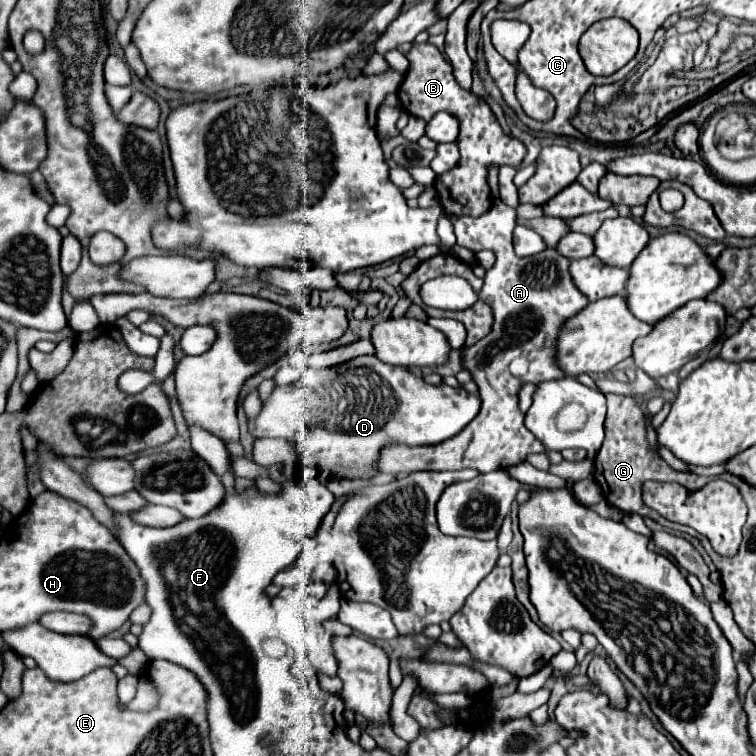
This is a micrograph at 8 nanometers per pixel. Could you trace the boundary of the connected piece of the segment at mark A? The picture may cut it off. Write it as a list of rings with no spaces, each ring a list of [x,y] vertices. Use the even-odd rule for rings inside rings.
[[[498,201],[492,205],[492,209],[482,215],[482,217],[462,217],[462,215],[448,215],[448,219],[454,225],[454,233],[458,239],[460,247],[466,247],[470,251],[480,251],[480,249],[490,249],[496,255],[496,263],[486,271],[484,275],[484,287],[479,293],[474,293],[470,283],[462,277],[454,277],[454,275],[444,275],[444,277],[436,277],[430,279],[428,283],[422,285],[420,289],[420,297],[426,305],[436,307],[436,309],[446,309],[446,311],[460,311],[460,309],[468,309],[470,305],[474,305],[476,301],[482,300],[490,307],[494,313],[494,323],[492,323],[492,331],[482,337],[478,343],[470,345],[470,347],[462,347],[462,363],[464,369],[472,373],[472,381],[476,381],[478,389],[480,389],[480,399],[482,399],[482,411],[478,413],[478,419],[474,419],[474,423],[470,423],[470,427],[466,427],[466,431],[462,431],[462,435],[456,435],[454,439],[442,441],[438,445],[422,445],[422,447],[408,447],[404,443],[388,443],[382,451],[380,457],[374,463],[374,469],[378,473],[392,473],[392,475],[408,475],[410,471],[426,471],[426,469],[434,469],[434,471],[454,471],[454,469],[476,469],[478,473],[490,473],[496,469],[506,469],[512,465],[522,463],[530,453],[544,453],[546,449],[542,449],[542,443],[538,443],[538,439],[534,439],[534,435],[524,427],[524,415],[518,409],[518,391],[522,387],[522,383],[542,383],[542,381],[550,381],[550,379],[560,379],[564,377],[562,371],[558,371],[558,365],[554,363],[554,339],[558,333],[558,327],[572,315],[576,315],[578,311],[582,311],[588,305],[588,299],[580,295],[580,291],[574,287],[570,273],[568,273],[568,265],[570,261],[562,255],[558,255],[556,249],[544,249],[542,253],[534,255],[534,257],[518,257],[512,249],[512,229],[514,229],[514,219],[516,219],[516,209]],[[516,357],[526,357],[528,359],[528,373],[522,377],[516,377],[510,371],[510,363]]]

